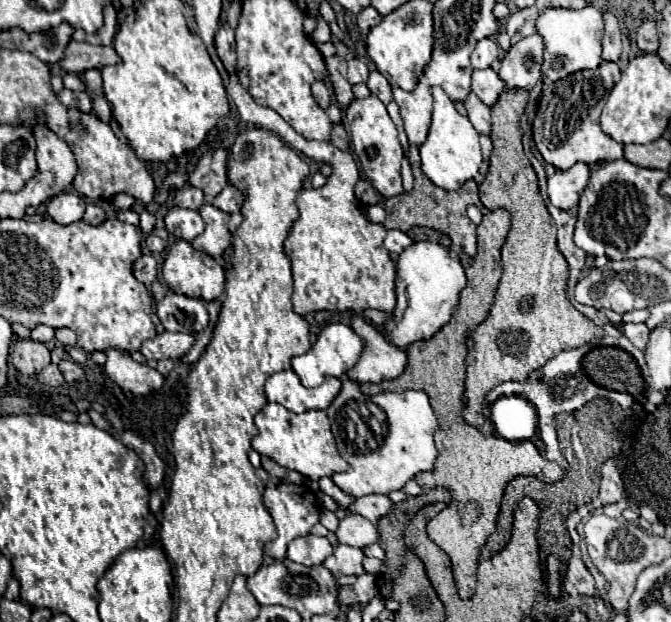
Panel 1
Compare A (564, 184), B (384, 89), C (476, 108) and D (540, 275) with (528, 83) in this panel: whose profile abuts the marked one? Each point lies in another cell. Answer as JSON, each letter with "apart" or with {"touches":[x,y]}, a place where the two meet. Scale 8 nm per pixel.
{"A":"apart","B":"apart","C":"apart","D":{"touches":[518,87]}}

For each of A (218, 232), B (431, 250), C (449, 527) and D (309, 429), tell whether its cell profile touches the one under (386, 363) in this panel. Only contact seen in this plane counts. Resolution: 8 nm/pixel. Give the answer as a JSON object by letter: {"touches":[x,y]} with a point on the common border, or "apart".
{"A":"apart","B":{"touches":[389,342]},"C":{"touches":[390,379]},"D":"apart"}

